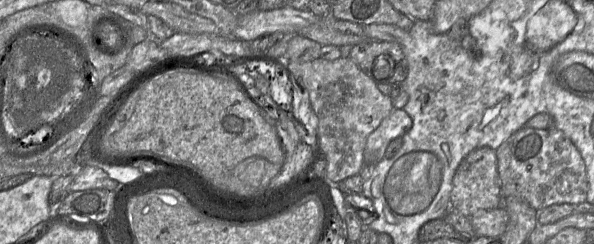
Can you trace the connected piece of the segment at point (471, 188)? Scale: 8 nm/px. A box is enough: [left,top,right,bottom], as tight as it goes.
[450,147,501,217]

